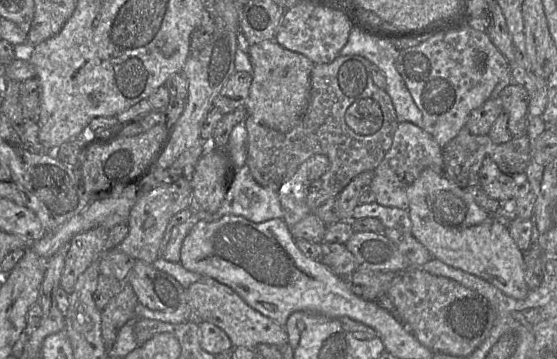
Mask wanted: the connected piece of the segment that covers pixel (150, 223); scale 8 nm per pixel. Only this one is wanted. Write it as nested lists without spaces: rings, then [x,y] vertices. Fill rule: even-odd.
[[[199,139],[194,146],[186,149],[172,163],[171,168],[182,170],[182,177],[172,183],[164,184],[148,190],[137,201],[131,209],[126,222],[129,229],[128,235],[116,247],[117,249],[131,256],[135,260],[142,260],[146,263],[152,264],[160,257],[159,247],[171,218],[176,213],[188,208],[193,211],[202,210],[200,207],[197,207],[197,203],[194,202],[193,190],[190,181],[199,158],[208,148],[208,143],[209,142]]]

